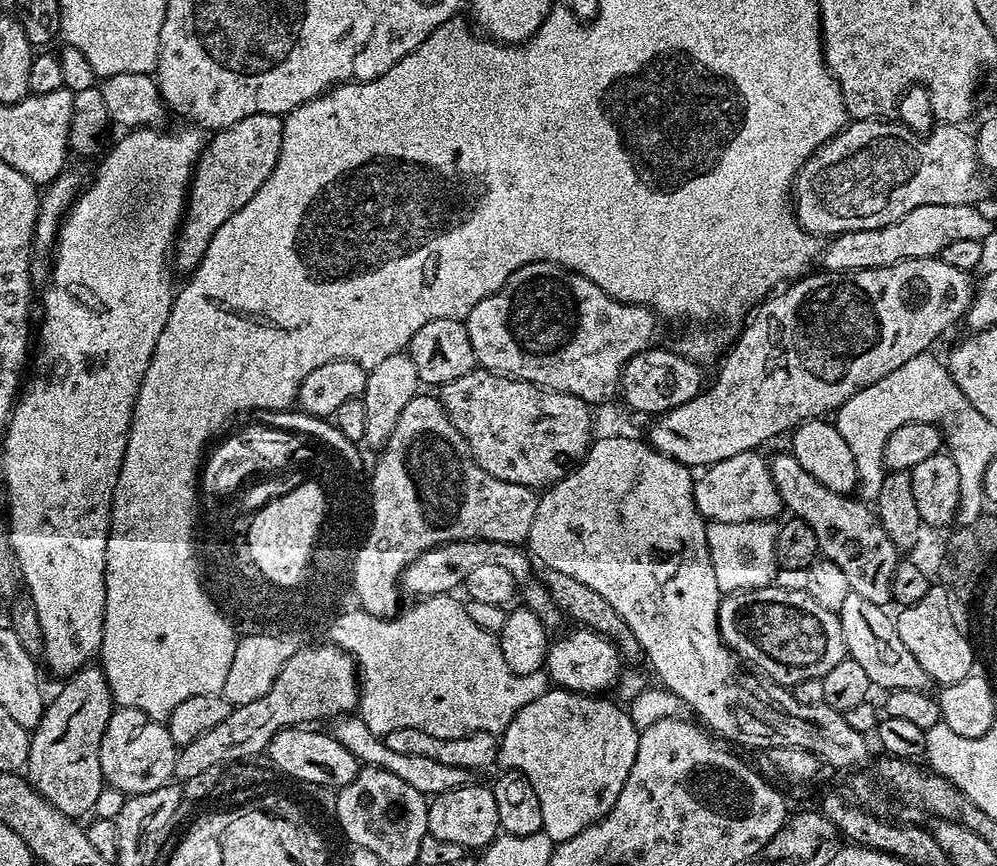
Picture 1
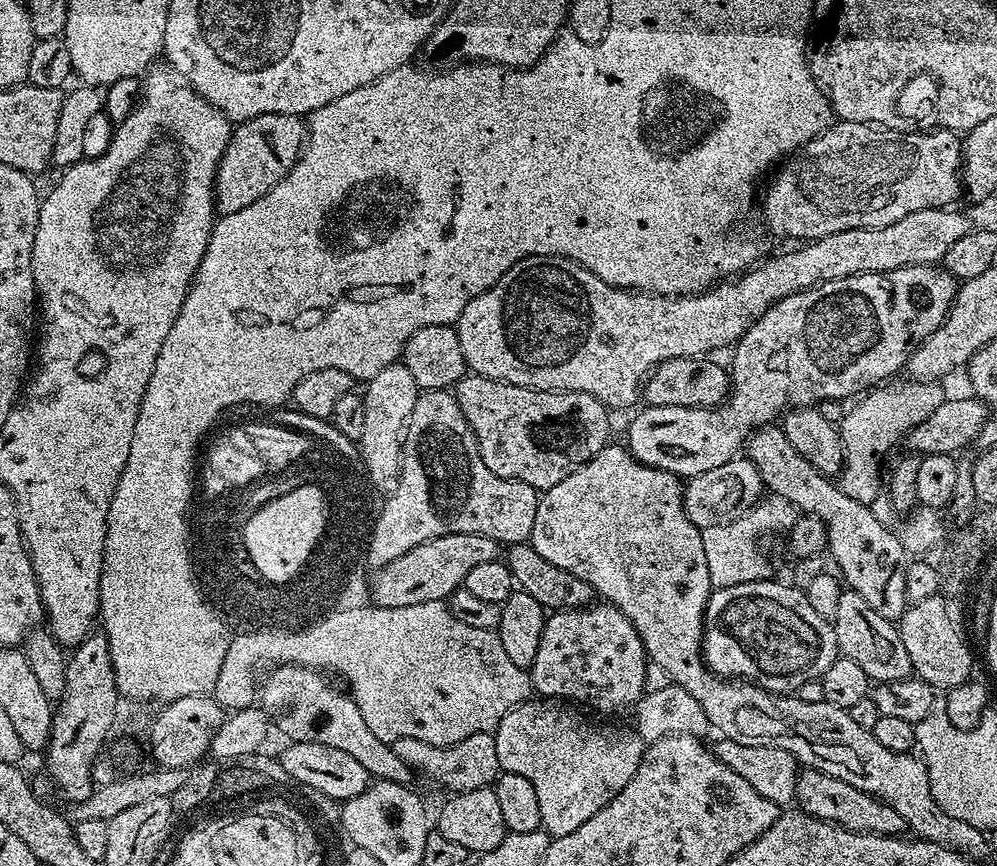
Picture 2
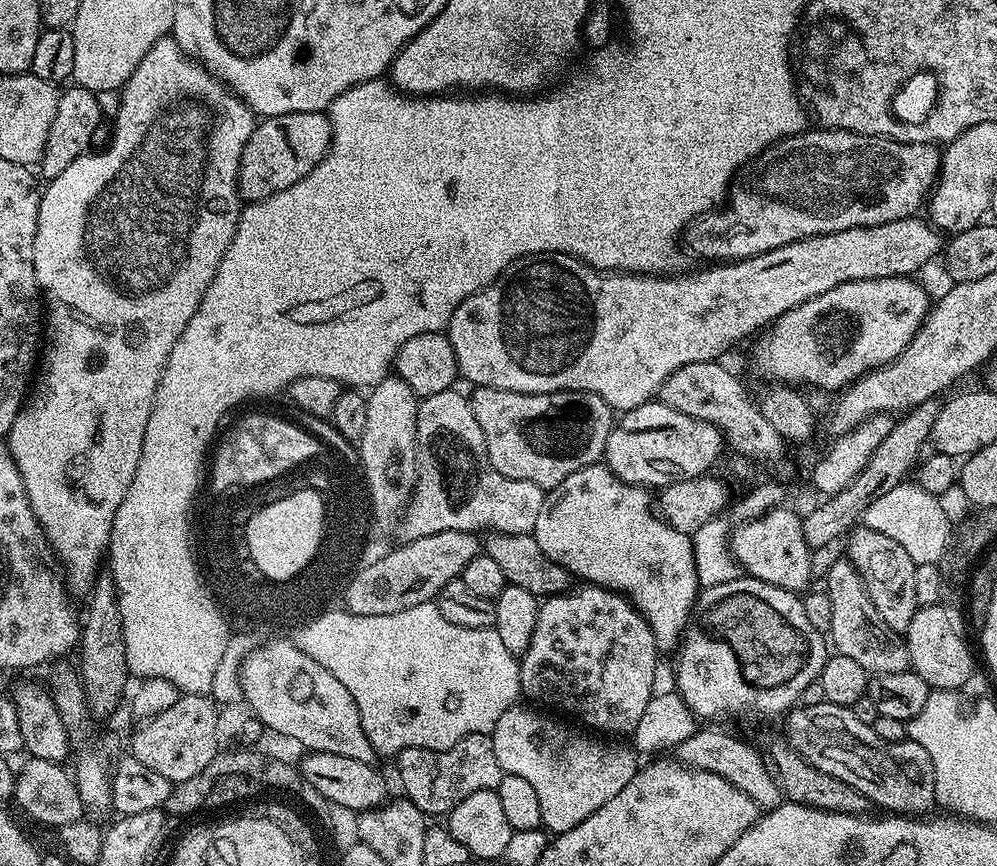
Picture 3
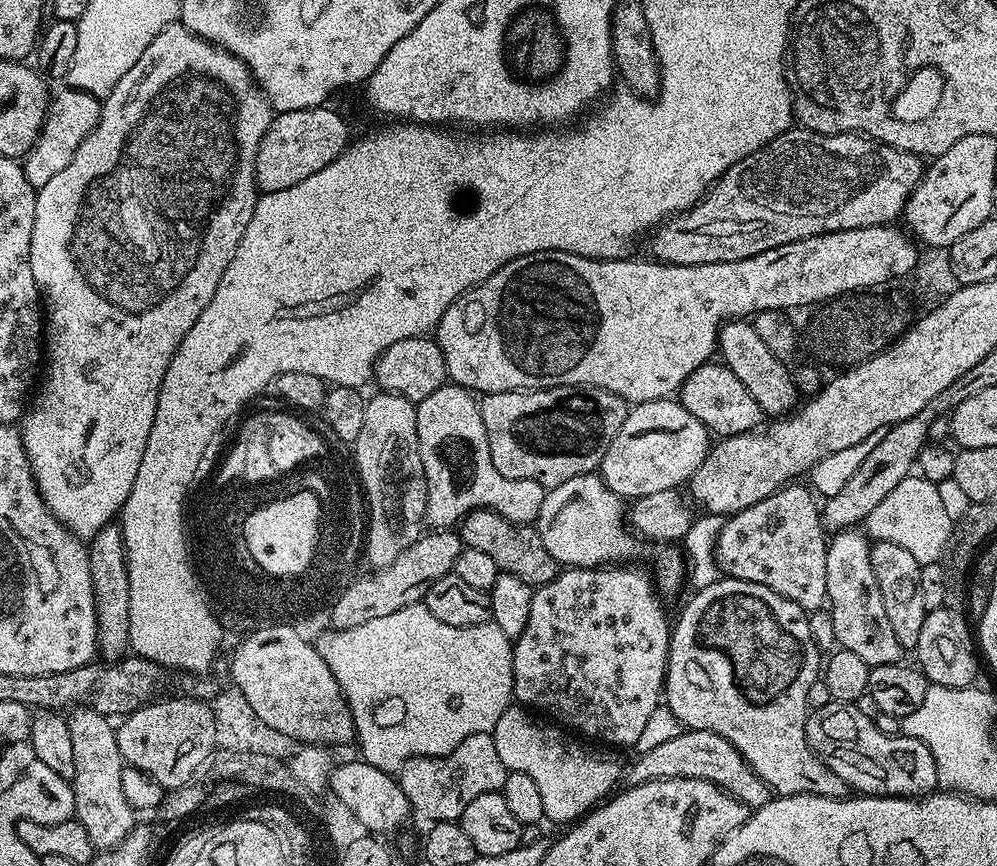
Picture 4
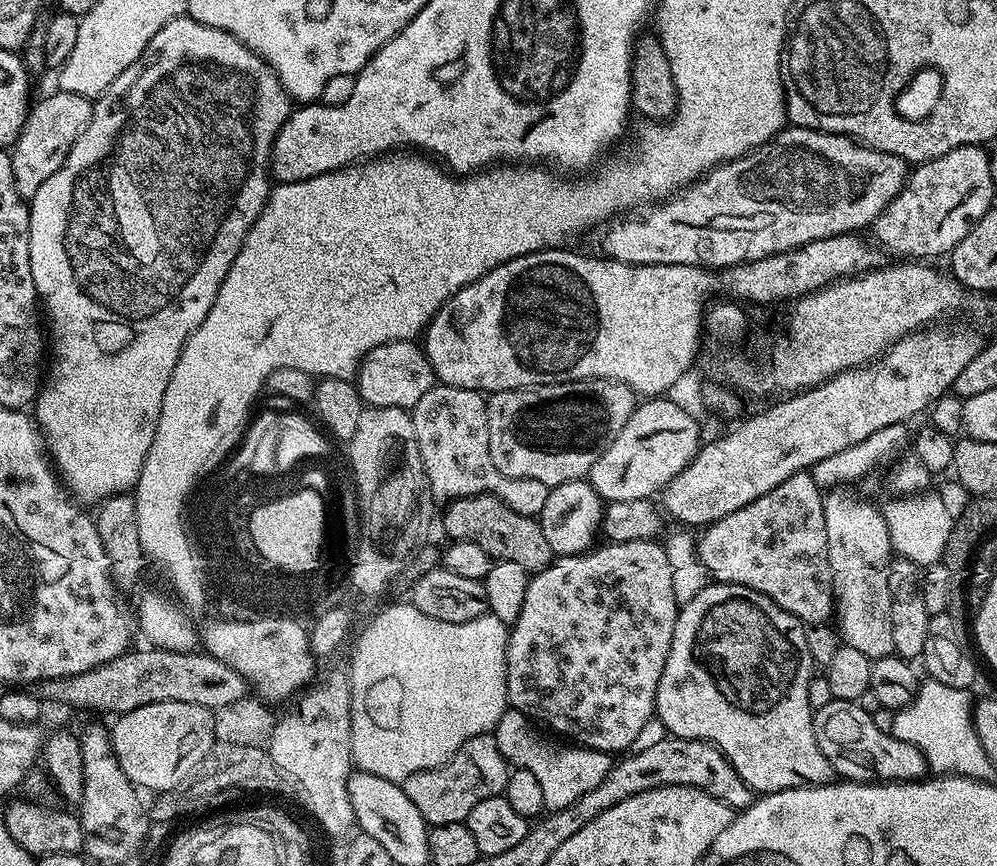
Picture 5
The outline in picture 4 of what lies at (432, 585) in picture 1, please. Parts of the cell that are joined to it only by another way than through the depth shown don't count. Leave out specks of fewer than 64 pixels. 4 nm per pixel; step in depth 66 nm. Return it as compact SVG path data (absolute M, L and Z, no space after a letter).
M428 530L425 531L390 566L369 571L348 588L344 599L334 605L334 614L330 619L333 629L362 626L362 622L371 622L373 618L383 618L386 614L395 614L408 604L419 604L423 601L426 590L434 581L449 575L458 562L458 554L462 547L459 531Z

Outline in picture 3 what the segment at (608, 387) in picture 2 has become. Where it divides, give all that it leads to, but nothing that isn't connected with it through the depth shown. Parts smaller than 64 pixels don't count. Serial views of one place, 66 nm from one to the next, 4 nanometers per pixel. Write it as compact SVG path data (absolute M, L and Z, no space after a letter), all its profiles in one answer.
M919 215L898 218L894 222L882 222L878 226L851 228L841 232L831 232L821 236L807 236L798 242L790 242L786 246L778 246L769 252L752 256L748 260L720 262L715 266L704 266L701 272L692 272L689 276L680 274L625 274L622 272L602 272L591 268L575 256L567 256L561 252L542 252L539 256L522 256L515 260L503 274L490 286L481 292L476 292L466 298L454 310L450 318L446 335L450 346L454 348L456 371L461 377L469 380L469 385L478 388L497 388L511 392L593 392L598 394L617 413L623 414L638 406L649 403L659 393L660 387L682 366L690 366L690 362L719 361L723 352L728 352L732 344L744 340L747 336L755 337L761 330L767 329L773 320L794 306L802 306L810 298L818 294L826 294L826 290L834 290L834 286L842 286L842 282L869 280L870 278L890 278L891 276L912 276L927 260L941 255L942 236L927 219L920 220Z

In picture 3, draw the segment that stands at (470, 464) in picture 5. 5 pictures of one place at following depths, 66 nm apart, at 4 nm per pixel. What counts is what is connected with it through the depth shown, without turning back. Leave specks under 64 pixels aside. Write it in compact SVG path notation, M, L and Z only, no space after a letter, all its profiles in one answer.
M455 387L442 394L430 394L419 401L416 410L416 487L399 521L404 540L426 538L426 534L438 534L442 530L462 530L479 533L480 528L502 534L529 534L538 522L538 510L542 510L545 489L534 482L522 482L498 474L487 465L486 442L478 418L474 418L471 399Z

